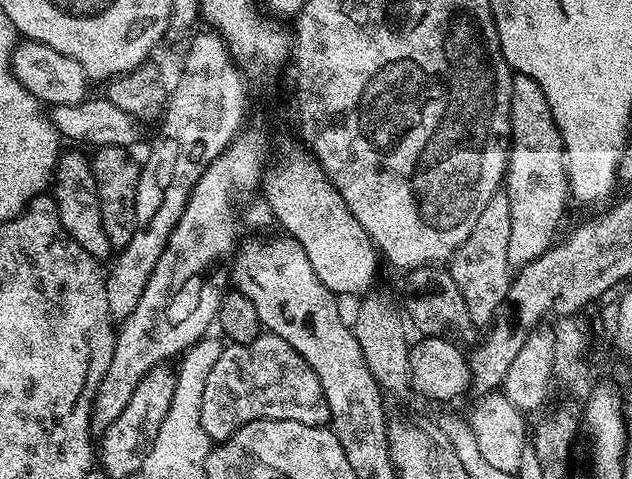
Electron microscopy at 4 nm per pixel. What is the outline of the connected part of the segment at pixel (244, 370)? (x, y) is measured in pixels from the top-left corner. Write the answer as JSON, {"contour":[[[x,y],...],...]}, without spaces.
{"contour":[[[270,332],[260,333],[259,338],[247,346],[224,345],[217,356],[217,364],[213,364],[209,371],[205,392],[201,395],[201,428],[205,428],[208,439],[215,444],[224,442],[253,420],[293,420],[297,424],[319,428],[330,416],[317,372],[313,372],[311,365],[292,346],[285,344],[285,340]]]}

